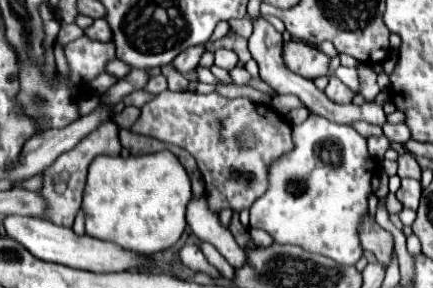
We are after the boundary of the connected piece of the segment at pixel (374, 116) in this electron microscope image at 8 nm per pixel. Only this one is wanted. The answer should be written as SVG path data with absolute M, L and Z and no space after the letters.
M257 17L253 21L253 33L251 33L251 55L253 59L259 63L259 71L261 71L261 79L273 87L275 93L291 93L291 95L297 95L307 107L311 113L315 115L321 115L321 117L327 117L329 121L335 121L335 123L343 123L343 125L351 125L355 121L367 121L371 125L379 125L383 127L385 123L385 113L383 113L383 107L377 105L377 103L363 103L363 105L339 105L339 103L333 103L323 91L319 91L313 81L305 79L305 77L299 77L295 73L291 73L285 63L283 63L283 57L281 57L281 47L283 47L283 37L281 33L263 17Z

